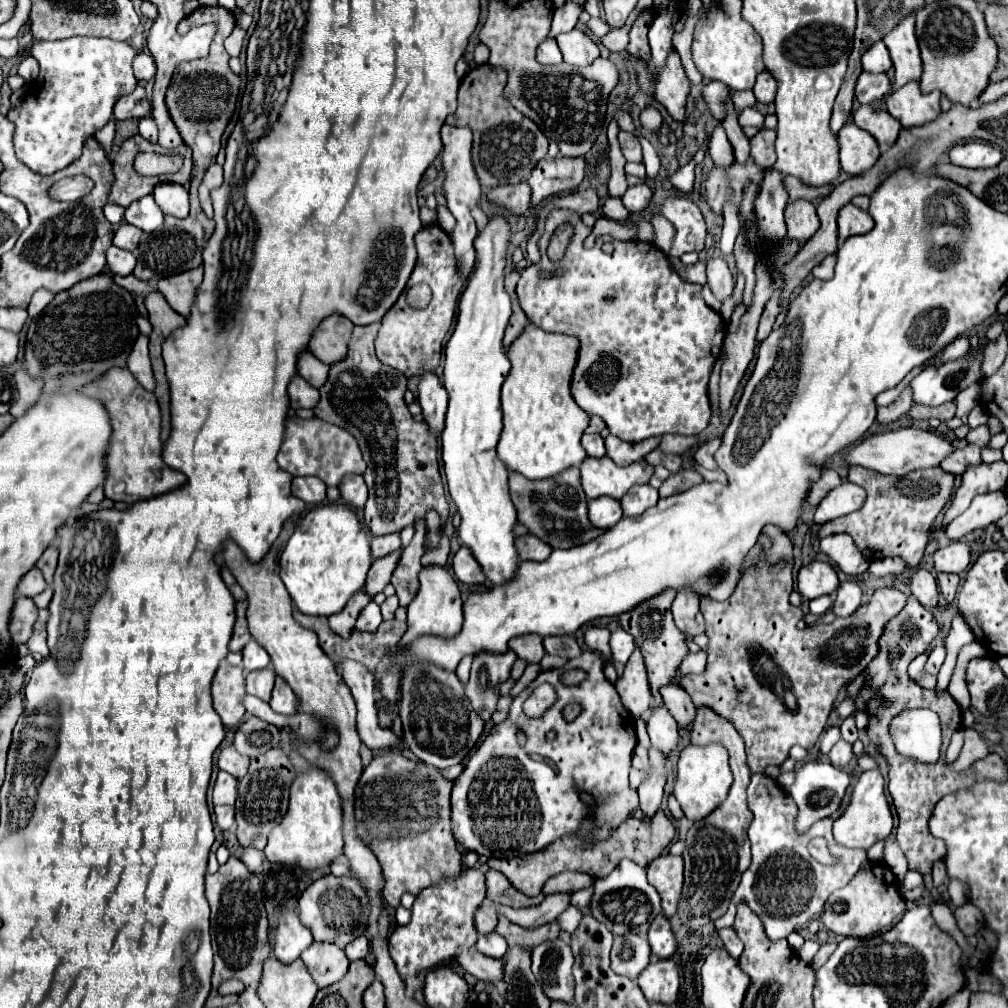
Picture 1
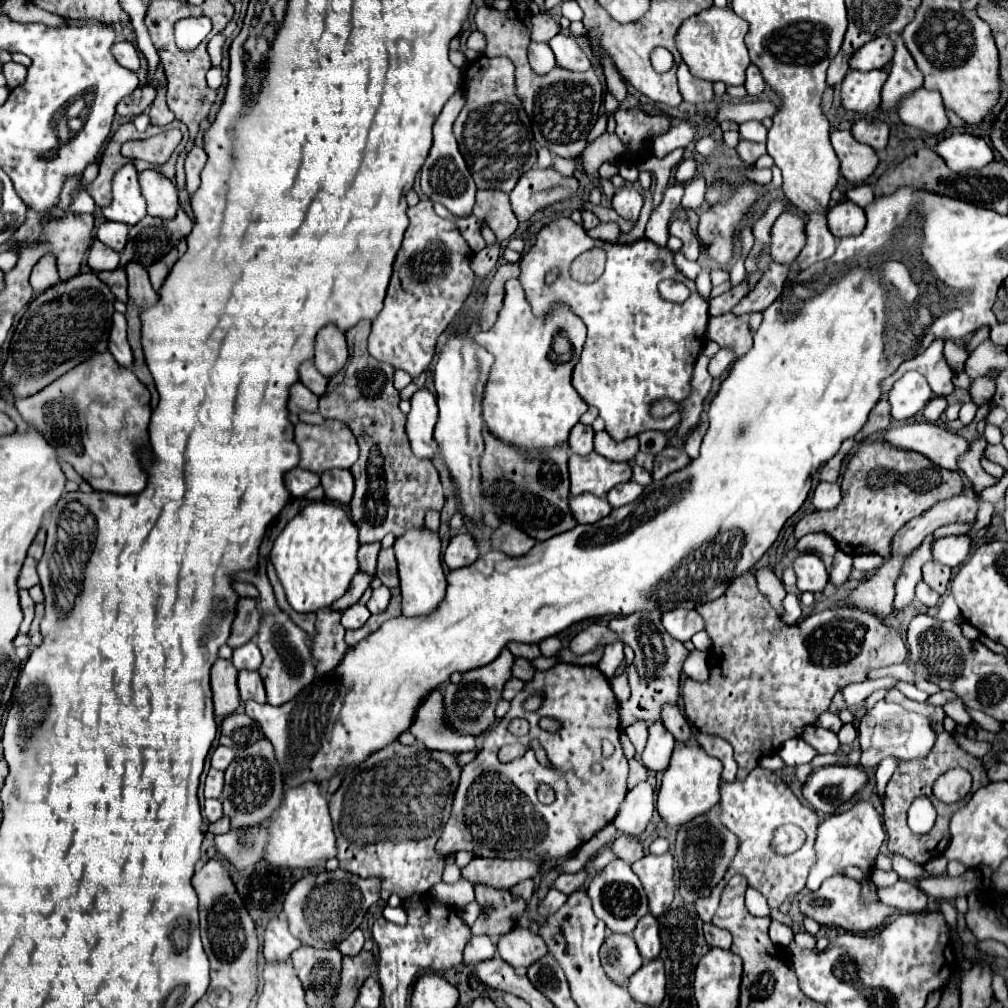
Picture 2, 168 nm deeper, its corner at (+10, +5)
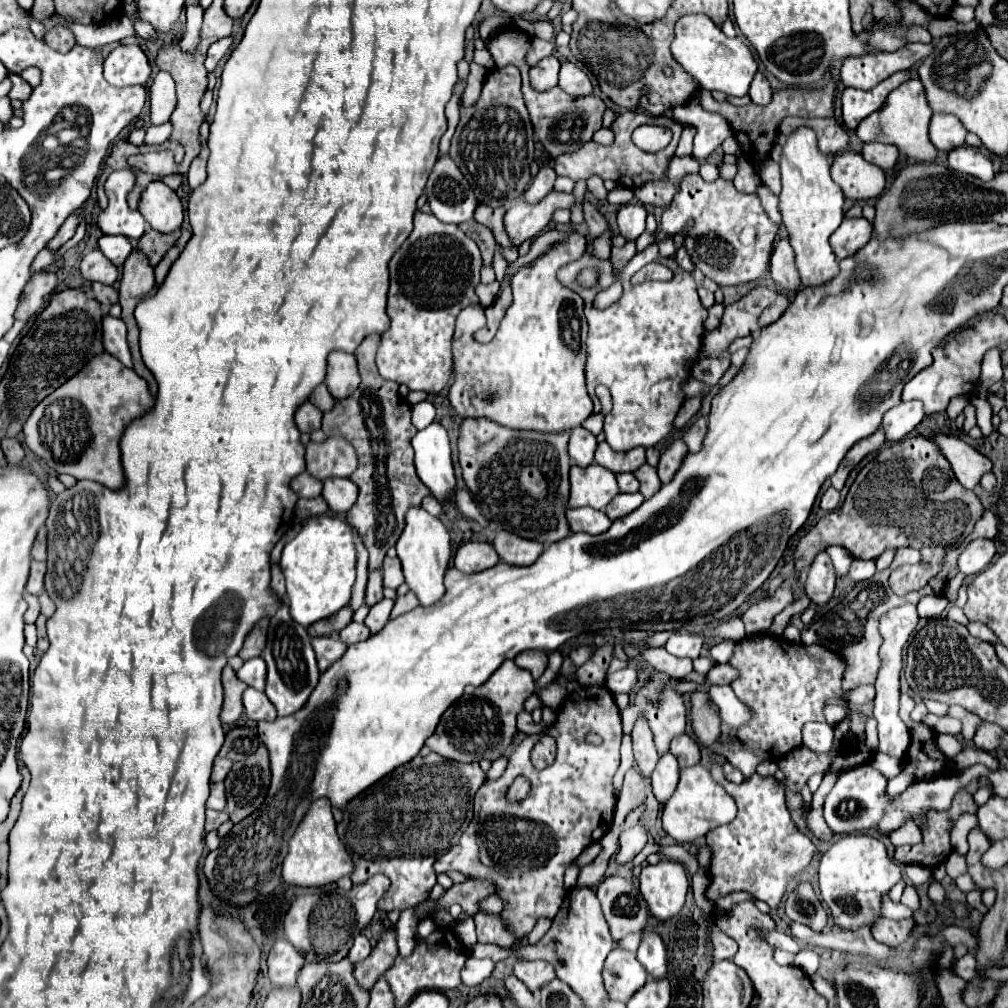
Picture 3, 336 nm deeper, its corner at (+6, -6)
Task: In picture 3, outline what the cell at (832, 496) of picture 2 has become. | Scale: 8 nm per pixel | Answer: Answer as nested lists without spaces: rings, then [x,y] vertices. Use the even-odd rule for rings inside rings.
[[[827,488],[825,494],[821,496],[821,510],[831,512],[839,506],[839,492],[835,488]]]

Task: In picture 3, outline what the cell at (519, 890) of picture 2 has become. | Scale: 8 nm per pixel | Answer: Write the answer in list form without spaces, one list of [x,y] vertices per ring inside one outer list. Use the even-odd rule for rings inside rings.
[[[489,896],[489,898],[483,900],[481,910],[487,910],[491,914],[501,914],[505,910],[505,902],[499,896]]]

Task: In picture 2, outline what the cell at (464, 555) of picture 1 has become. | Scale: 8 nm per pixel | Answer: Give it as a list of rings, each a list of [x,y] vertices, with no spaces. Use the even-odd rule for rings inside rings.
[[[459,533],[451,539],[443,561],[449,569],[459,569],[459,567],[467,567],[471,563],[475,563],[479,557],[479,545],[475,541],[473,535],[469,533]]]

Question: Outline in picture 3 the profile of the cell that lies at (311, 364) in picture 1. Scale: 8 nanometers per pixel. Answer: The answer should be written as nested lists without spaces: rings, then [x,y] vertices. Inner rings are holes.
[[[319,384],[319,386],[311,392],[309,402],[313,402],[321,412],[329,412],[329,410],[333,408],[333,404],[335,404],[335,398],[329,394],[329,390],[327,390],[325,384]]]

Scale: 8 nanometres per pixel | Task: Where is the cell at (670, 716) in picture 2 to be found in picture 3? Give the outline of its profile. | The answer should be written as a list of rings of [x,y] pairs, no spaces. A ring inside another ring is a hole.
[[[681,734],[671,742],[671,754],[679,760],[681,768],[695,766],[701,758],[699,756],[699,744],[693,738],[689,738],[687,734]]]

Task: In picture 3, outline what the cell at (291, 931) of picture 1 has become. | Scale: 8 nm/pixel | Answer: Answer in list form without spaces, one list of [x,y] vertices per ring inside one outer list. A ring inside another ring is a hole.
[[[287,938],[275,940],[275,944],[269,952],[269,958],[267,958],[271,984],[285,986],[285,988],[295,986],[295,978],[303,966],[303,962],[305,962],[305,956],[301,952],[297,952],[295,946]]]

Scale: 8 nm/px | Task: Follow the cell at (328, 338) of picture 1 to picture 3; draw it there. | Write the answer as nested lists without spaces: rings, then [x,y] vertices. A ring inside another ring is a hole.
[[[331,352],[327,358],[327,376],[325,386],[329,388],[335,400],[343,400],[359,386],[359,372],[353,354]]]

